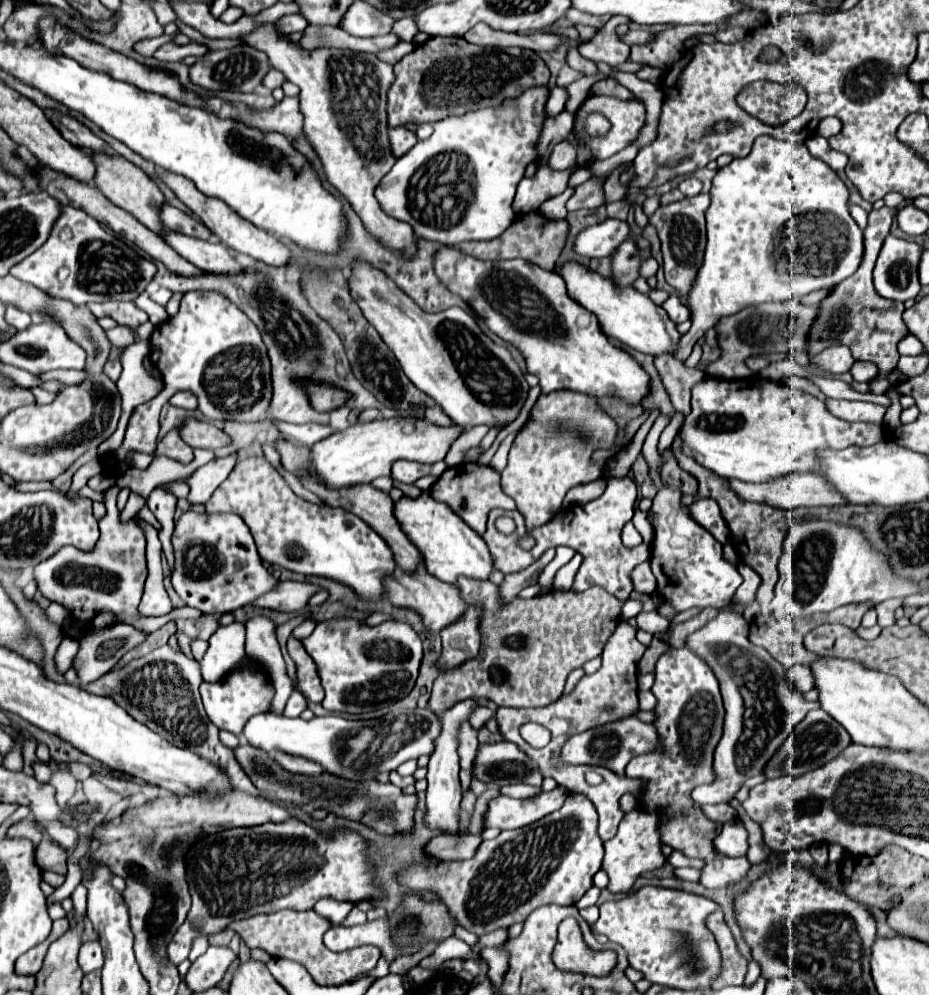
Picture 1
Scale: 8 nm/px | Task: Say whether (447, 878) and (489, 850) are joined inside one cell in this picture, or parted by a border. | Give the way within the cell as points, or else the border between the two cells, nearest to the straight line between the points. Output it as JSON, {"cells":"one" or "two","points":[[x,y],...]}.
{"cells":"one","points":[[470,872]]}

